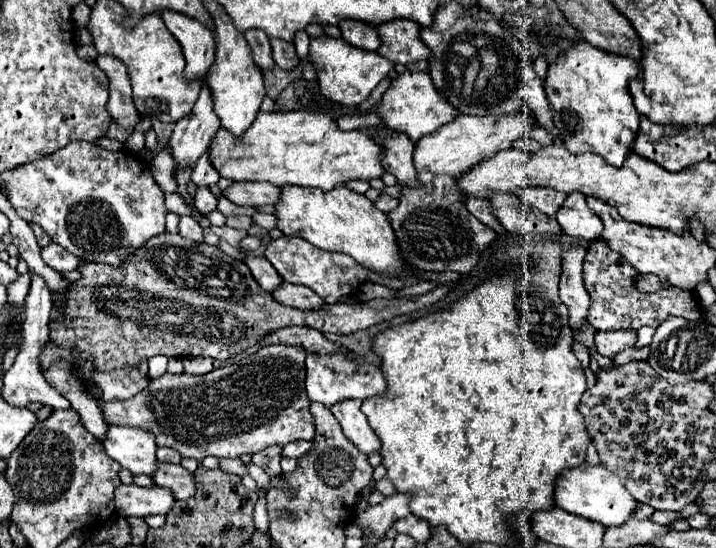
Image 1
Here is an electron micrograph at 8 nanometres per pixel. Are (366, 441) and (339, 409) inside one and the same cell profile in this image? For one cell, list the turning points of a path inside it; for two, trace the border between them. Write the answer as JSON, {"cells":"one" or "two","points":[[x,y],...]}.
{"cells":"one","points":[[358,436],[348,413]]}

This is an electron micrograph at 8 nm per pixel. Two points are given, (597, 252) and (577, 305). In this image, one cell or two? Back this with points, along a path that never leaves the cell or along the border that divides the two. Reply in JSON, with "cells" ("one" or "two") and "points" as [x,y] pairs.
{"cells":"two","points":[[586,247],[587,253],[584,257],[583,262],[583,280],[585,288],[587,289],[587,292],[590,296],[590,308],[588,311],[587,320]]}

